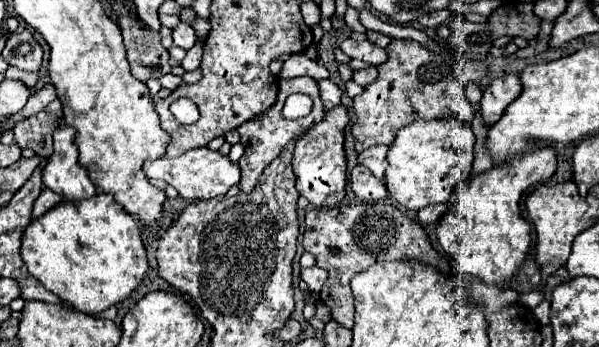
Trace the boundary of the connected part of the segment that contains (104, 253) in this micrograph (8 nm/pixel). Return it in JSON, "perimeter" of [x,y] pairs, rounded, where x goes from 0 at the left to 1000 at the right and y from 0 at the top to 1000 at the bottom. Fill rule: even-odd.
{"perimeter":[[[160,556],[150,573],[104,579],[70,625],[53,631],[40,660],[33,735],[47,769],[47,787],[80,839],[93,844],[107,873],[137,902],[167,902],[217,856],[217,844],[240,804],[247,781],[247,741],[234,671],[234,648],[214,614],[207,614],[184,556]]]}

